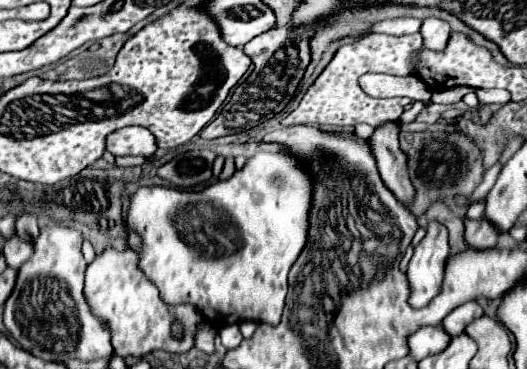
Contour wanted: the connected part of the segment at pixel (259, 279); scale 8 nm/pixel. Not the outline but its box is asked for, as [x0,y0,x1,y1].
[128,148,316,326]

